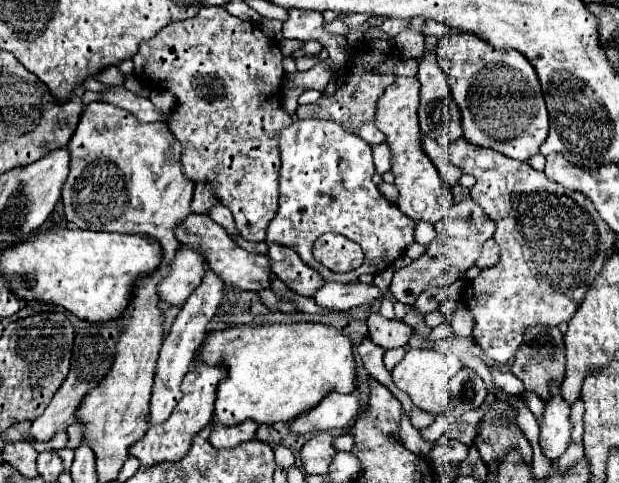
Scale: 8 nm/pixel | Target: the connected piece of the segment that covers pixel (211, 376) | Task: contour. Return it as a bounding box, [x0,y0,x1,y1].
[130,359,228,465]

